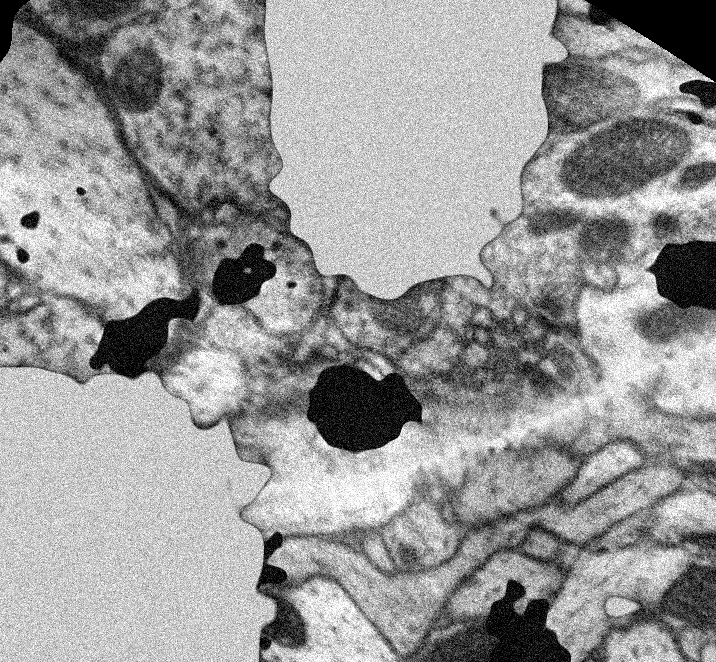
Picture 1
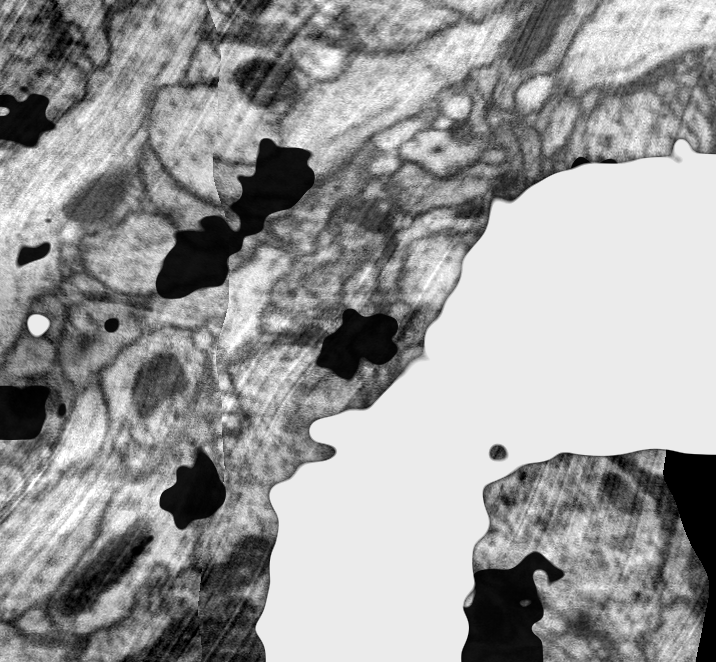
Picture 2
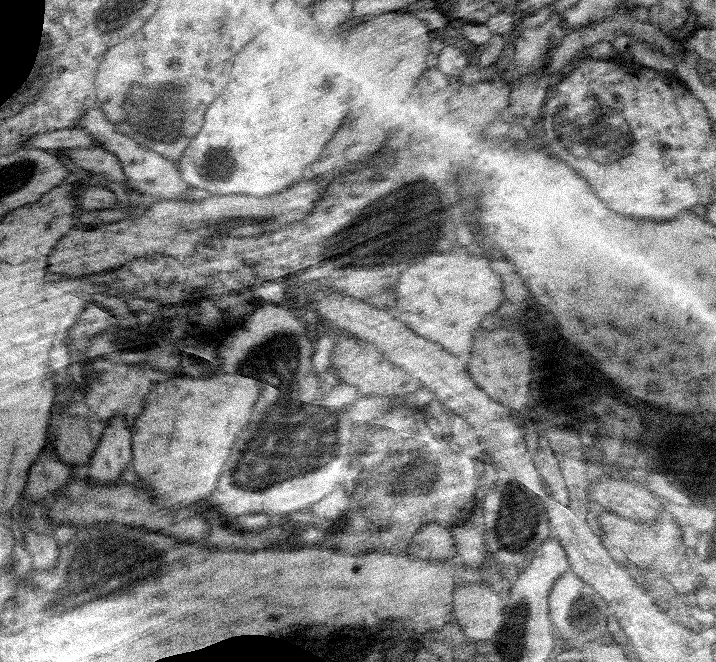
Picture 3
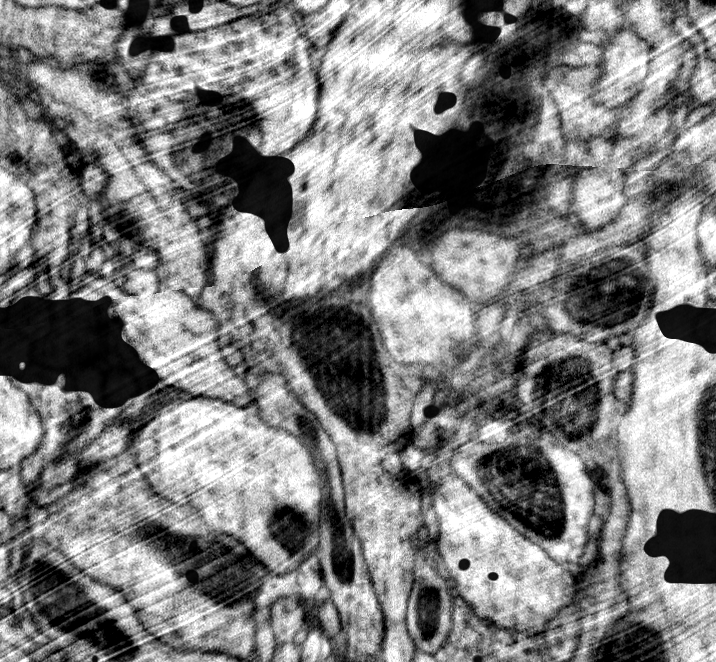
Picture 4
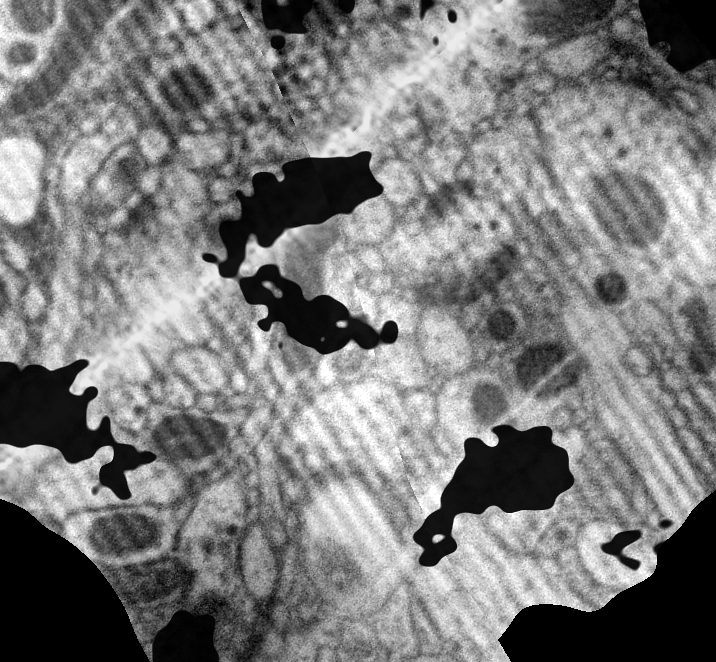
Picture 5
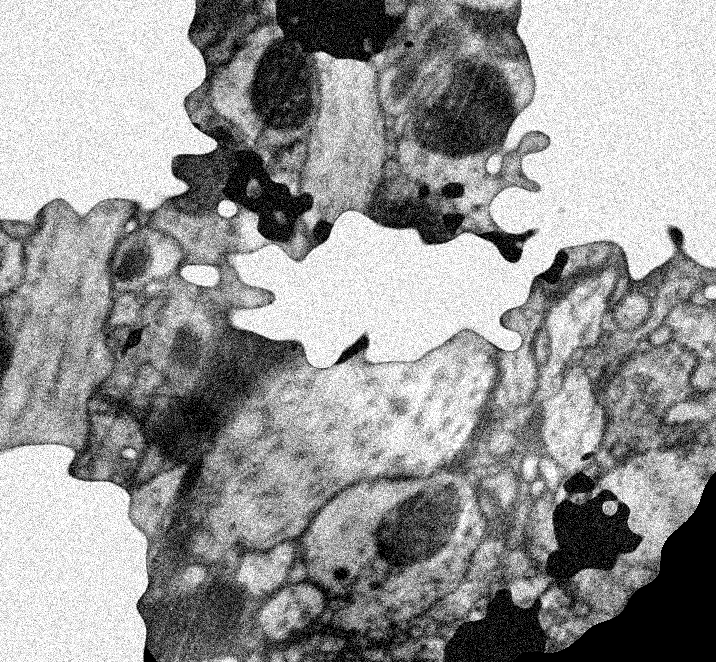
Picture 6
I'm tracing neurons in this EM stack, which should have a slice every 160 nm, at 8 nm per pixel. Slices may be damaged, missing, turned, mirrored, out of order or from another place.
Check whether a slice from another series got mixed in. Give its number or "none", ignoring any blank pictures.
5

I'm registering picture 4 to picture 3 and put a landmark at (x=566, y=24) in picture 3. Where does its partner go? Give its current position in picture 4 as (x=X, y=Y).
(x=89, y=140)

